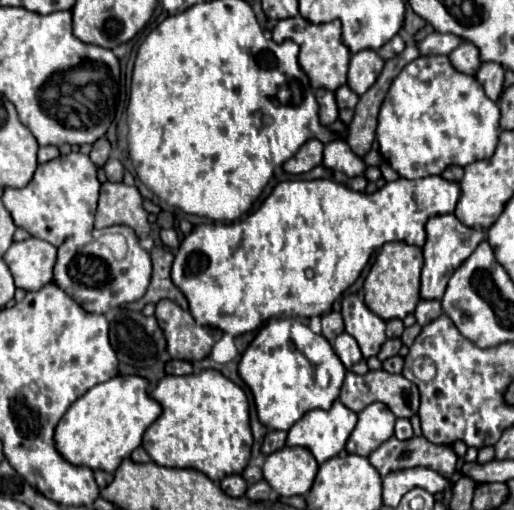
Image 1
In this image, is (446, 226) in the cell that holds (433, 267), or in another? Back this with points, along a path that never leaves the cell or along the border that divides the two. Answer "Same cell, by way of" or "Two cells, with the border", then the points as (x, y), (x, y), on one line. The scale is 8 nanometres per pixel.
Same cell, by way of (440, 263)

